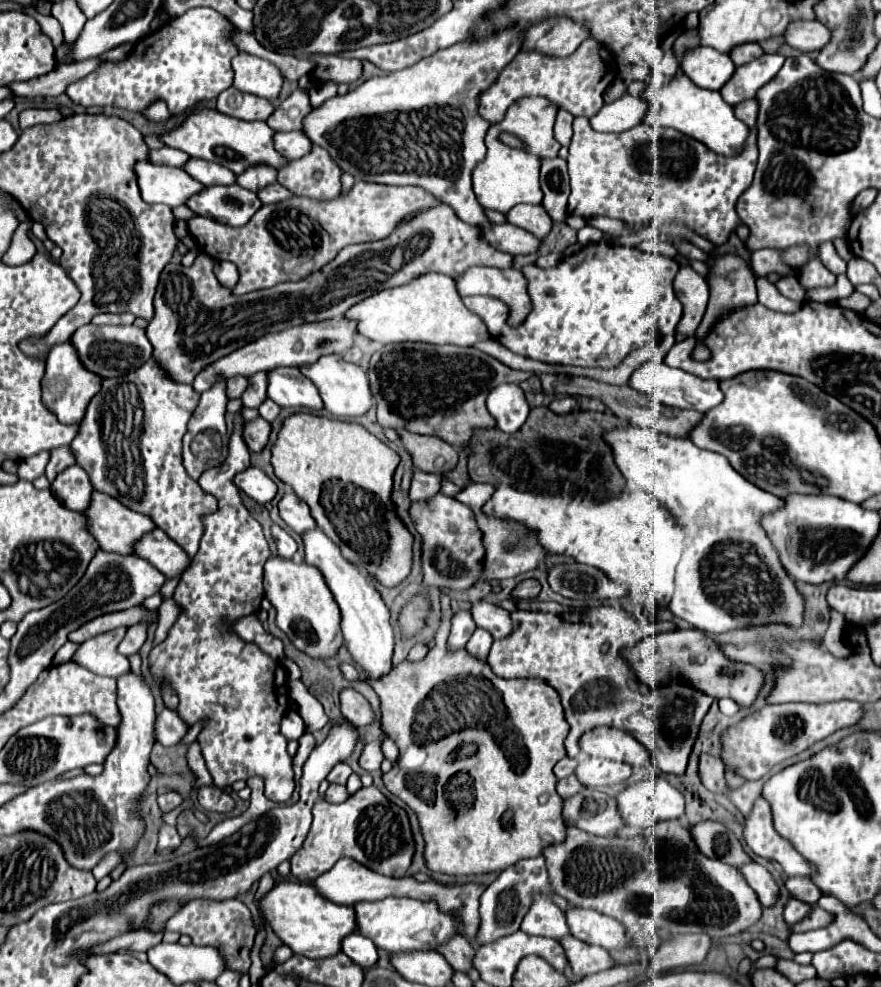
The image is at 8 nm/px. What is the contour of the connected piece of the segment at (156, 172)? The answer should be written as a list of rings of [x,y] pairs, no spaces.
[[[139,162],[135,164],[135,172],[141,198],[147,204],[167,204],[171,208],[177,208],[183,206],[189,196],[195,196],[205,188],[193,176],[183,172],[183,168]]]

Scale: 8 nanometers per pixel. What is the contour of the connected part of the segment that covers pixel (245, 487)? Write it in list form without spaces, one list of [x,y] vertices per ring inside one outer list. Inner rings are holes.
[[[247,468],[245,472],[237,474],[235,484],[249,498],[253,498],[257,504],[267,504],[277,496],[275,482],[259,468]]]

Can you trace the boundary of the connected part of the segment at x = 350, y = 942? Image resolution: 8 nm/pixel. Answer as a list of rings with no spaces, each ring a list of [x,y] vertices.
[[[357,932],[351,934],[351,936],[347,936],[347,938],[343,940],[343,952],[345,952],[355,964],[359,964],[363,970],[369,970],[369,968],[375,966],[377,960],[379,960],[377,946],[375,946],[369,938],[365,938],[365,936],[357,934]]]

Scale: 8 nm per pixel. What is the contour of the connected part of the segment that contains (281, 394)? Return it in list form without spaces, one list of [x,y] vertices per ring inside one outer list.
[[[275,368],[269,372],[269,398],[279,406],[323,410],[323,400],[315,384],[299,368]]]

